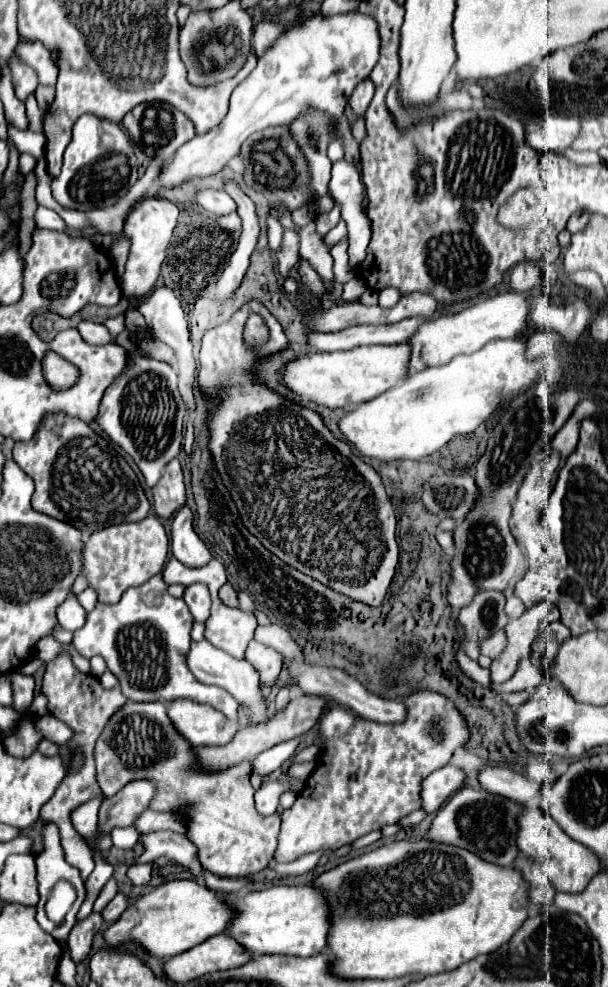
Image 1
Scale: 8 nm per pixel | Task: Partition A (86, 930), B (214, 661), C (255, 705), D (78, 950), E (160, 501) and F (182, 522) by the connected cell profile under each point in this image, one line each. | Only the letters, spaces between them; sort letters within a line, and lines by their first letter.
A D
B C
E
F

